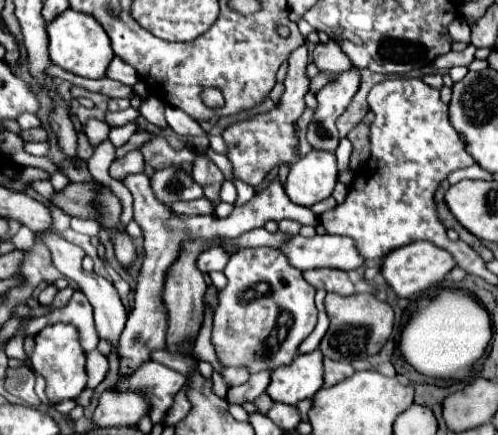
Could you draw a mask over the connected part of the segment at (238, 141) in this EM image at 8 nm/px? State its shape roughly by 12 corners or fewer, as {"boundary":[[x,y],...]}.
{"boundary":[[307,47],[289,57],[271,111],[221,133],[235,179],[259,187],[299,155]]}

